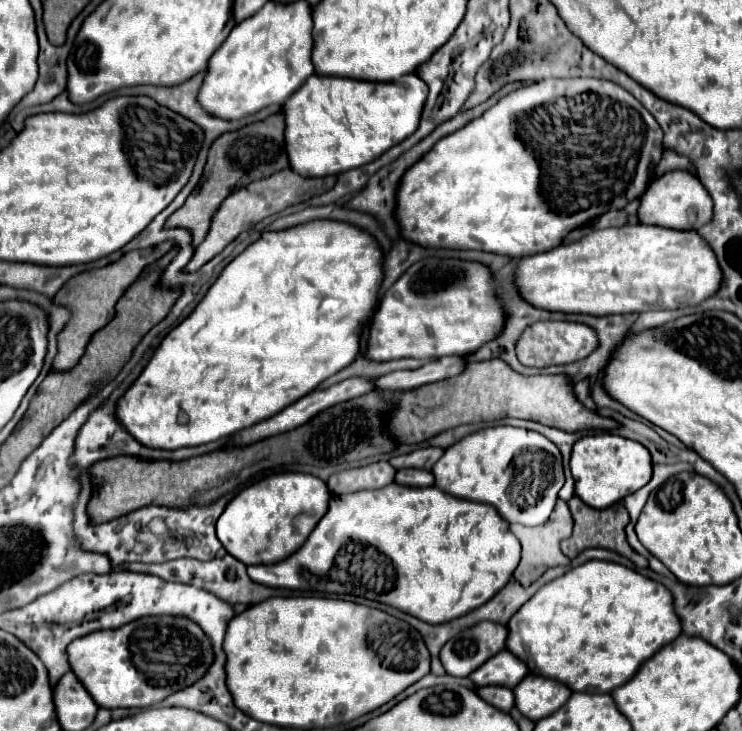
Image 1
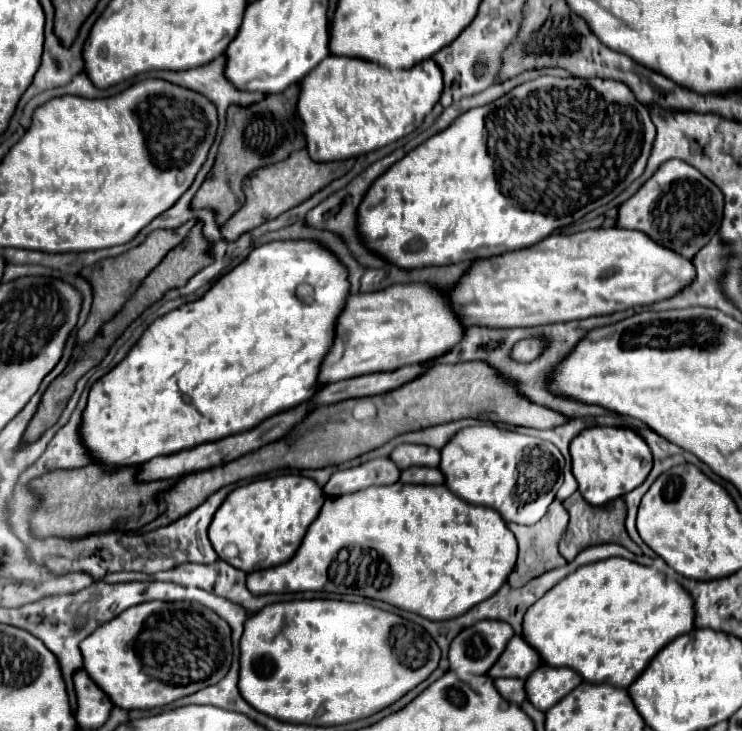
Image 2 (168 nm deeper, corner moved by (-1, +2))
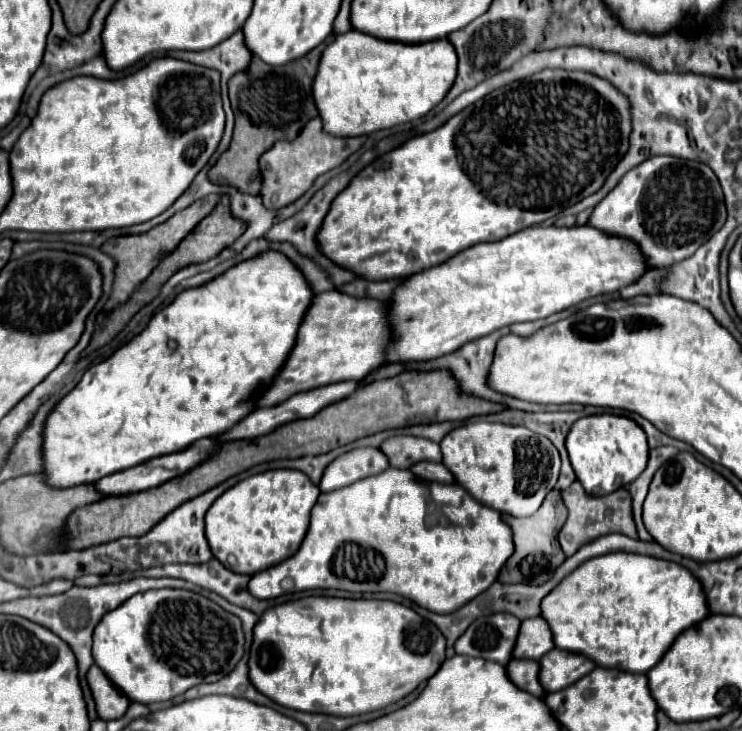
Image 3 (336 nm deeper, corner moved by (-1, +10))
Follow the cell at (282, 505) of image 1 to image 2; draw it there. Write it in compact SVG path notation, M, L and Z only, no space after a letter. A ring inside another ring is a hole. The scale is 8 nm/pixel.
M278 476L256 480L246 486L238 486L228 494L222 506L216 510L216 516L210 522L208 538L216 554L230 562L230 566L250 574L256 570L266 570L278 564L288 562L298 550L308 526L316 520L324 504L322 488L304 476ZM234 544L238 548L236 558L228 558L224 548Z

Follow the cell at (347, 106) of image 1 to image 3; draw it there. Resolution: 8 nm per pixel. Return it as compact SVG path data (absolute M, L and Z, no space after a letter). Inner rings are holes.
M356 30L336 36L336 40L324 48L312 82L312 96L322 118L324 132L338 138L354 138L422 118L446 96L454 84L456 64L458 58L448 40L428 42L428 46L394 46L394 42L378 42L376 38L358 34Z

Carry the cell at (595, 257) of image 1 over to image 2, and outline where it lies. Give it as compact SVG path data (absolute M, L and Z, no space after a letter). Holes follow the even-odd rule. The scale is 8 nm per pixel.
M596 228L576 234L552 234L542 242L516 252L506 252L492 258L478 258L450 288L454 310L462 318L462 326L486 328L532 328L554 322L584 320L590 316L612 314L634 306L650 306L658 300L670 298L694 280L694 266L680 254L662 248L646 234L620 228Z

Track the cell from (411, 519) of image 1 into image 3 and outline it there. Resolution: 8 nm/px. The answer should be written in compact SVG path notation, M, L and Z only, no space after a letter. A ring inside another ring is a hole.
M390 468L390 470L384 470L382 474L376 474L376 476L370 476L370 478L364 478L360 482L354 482L346 488L340 488L340 490L334 490L334 492L326 492L326 494L320 494L318 496L318 502L316 506L312 508L312 518L310 518L310 528L308 528L308 534L306 538L302 540L302 546L300 550L286 558L284 562L276 564L276 566L270 566L266 570L260 570L256 572L252 578L250 578L250 594L254 594L256 598L276 598L276 596L282 596L286 594L288 590L284 590L284 582L290 580L292 582L292 590L300 592L300 590L312 590L312 588L336 588L336 590L348 590L348 592L396 592L412 602L416 602L418 606L430 610L430 612L436 612L436 614L450 614L458 608L462 608L466 602L470 602L472 598L476 598L478 594L482 594L486 588L492 586L492 582L498 578L498 572L500 568L504 566L504 562L512 556L514 552L514 542L512 542L512 530L510 526L506 526L506 522L502 522L500 518L500 512L490 508L490 506L484 506L480 502L476 502L470 494L466 494L466 490L458 484L440 484L440 482L422 482L420 478L414 478L414 474L410 474L410 470L398 470L398 468Z

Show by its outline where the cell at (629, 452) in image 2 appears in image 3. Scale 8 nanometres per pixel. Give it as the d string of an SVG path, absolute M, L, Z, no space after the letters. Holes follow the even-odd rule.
M594 414L580 418L574 422L566 438L566 448L576 478L590 496L606 496L618 488L628 486L644 472L648 462L646 434L634 420L626 416Z

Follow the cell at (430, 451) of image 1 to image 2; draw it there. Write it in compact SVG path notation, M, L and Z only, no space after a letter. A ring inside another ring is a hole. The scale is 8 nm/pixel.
M400 444L392 450L390 458L396 462L400 470L406 470L410 466L432 466L436 468L440 464L440 452L430 446L422 444Z

